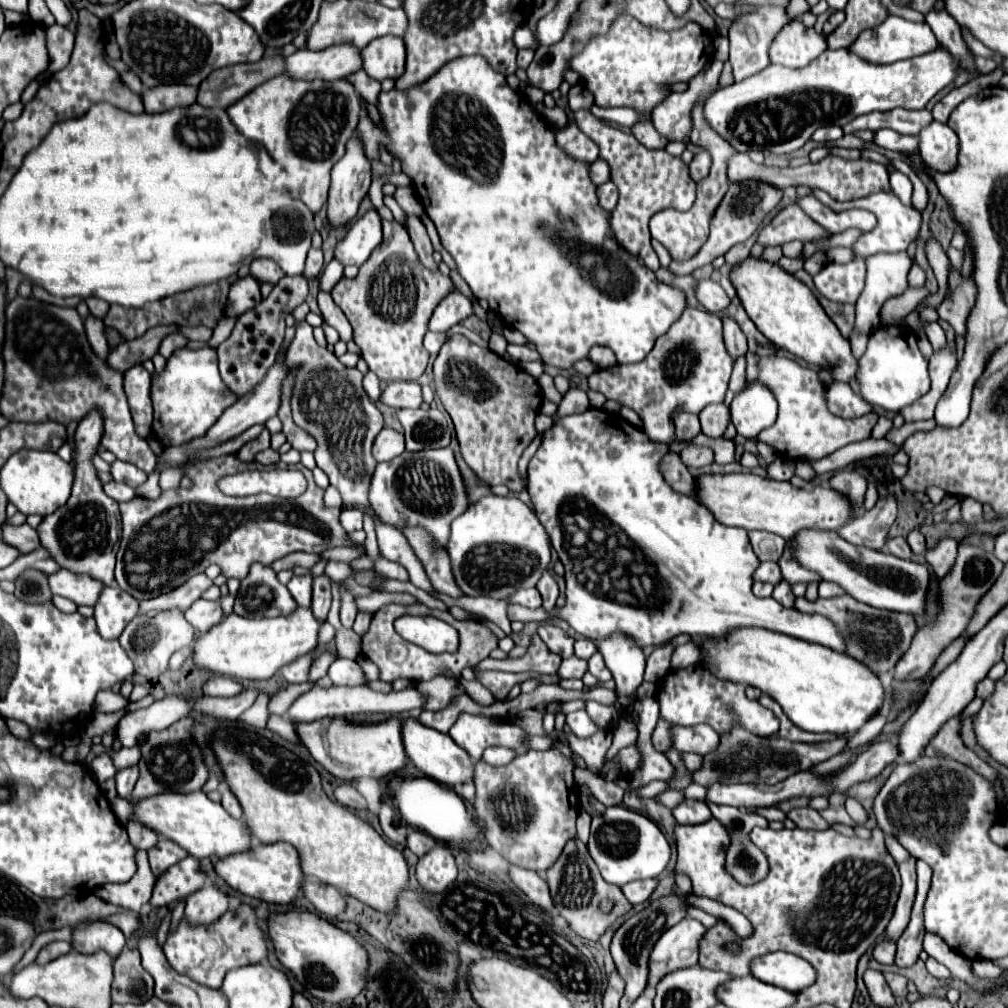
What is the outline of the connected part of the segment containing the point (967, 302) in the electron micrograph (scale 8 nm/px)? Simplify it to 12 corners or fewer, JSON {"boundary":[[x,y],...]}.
{"boundary":[[951,268],[951,300],[935,308],[957,334],[967,334],[967,318],[977,300],[977,286]]}

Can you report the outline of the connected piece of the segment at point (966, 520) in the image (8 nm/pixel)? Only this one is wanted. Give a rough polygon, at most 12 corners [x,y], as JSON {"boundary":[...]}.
{"boundary":[[961,500],[961,524],[975,526],[983,518],[977,500]]}

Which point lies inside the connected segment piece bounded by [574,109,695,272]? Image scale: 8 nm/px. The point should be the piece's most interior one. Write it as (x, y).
(648, 181)

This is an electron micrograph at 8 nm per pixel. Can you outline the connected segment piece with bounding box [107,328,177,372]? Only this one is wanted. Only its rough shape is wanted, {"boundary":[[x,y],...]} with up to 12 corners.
{"boundary":[[151,328],[143,336],[119,342],[107,366],[127,372],[153,358],[159,340],[177,328]]}

